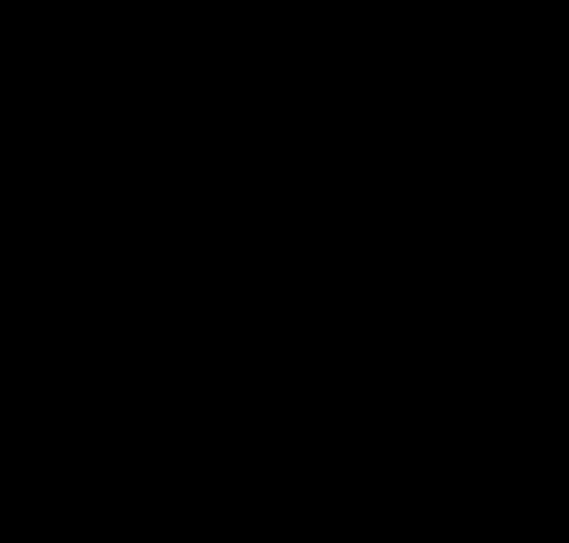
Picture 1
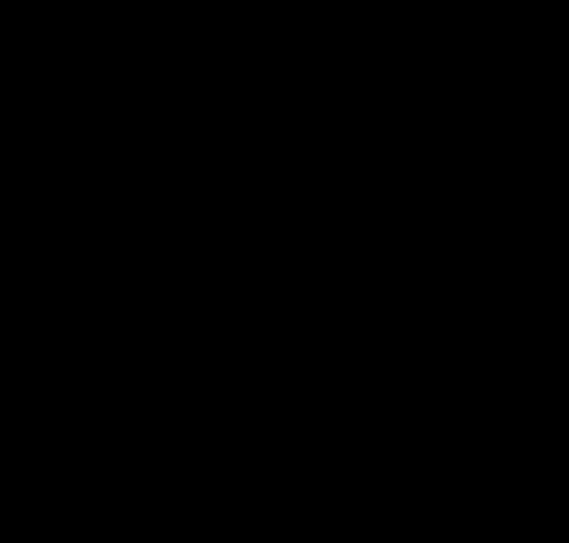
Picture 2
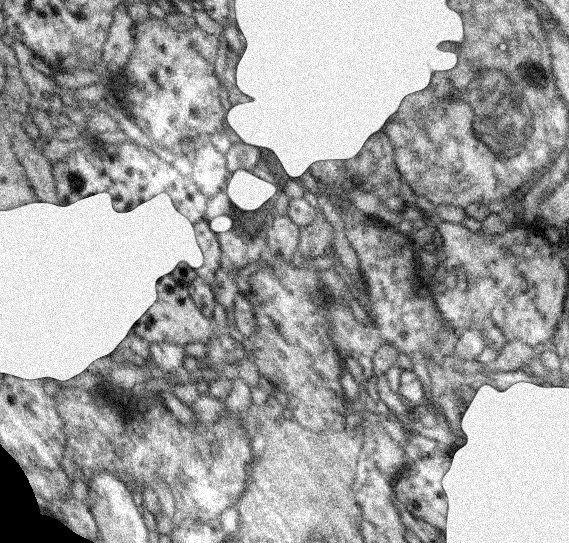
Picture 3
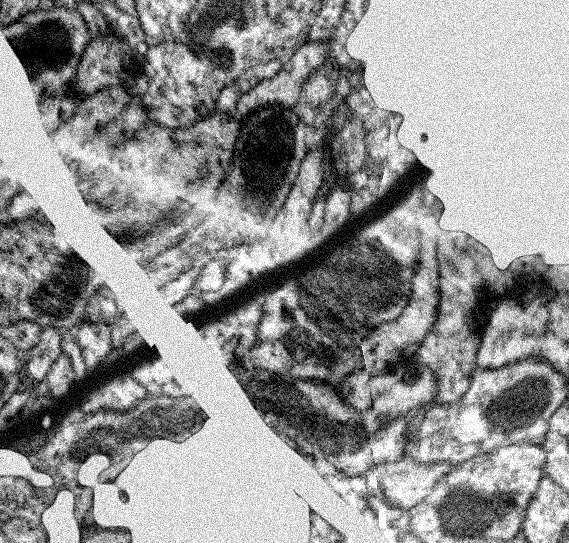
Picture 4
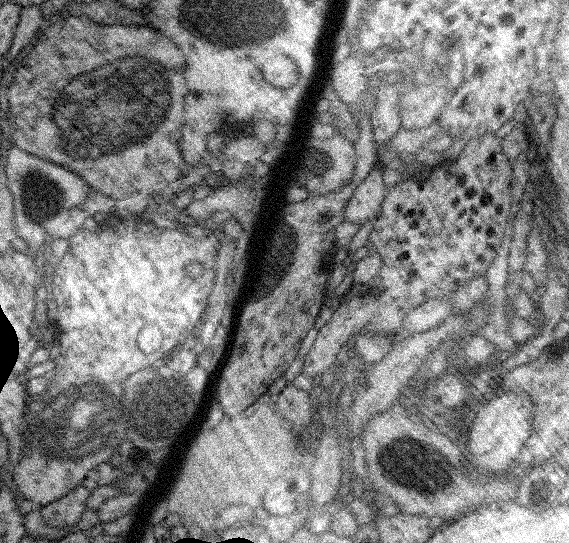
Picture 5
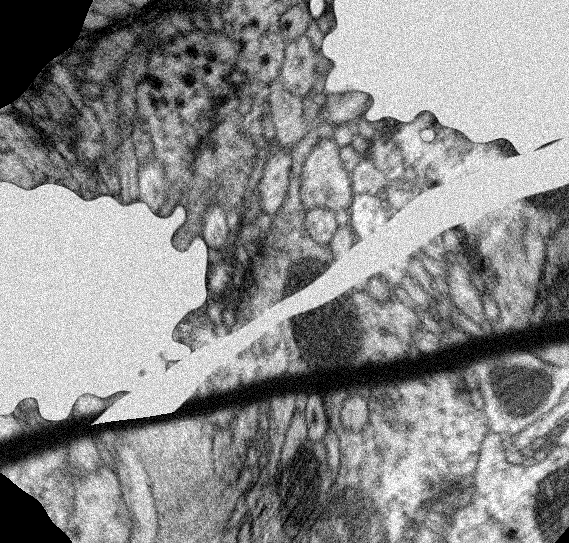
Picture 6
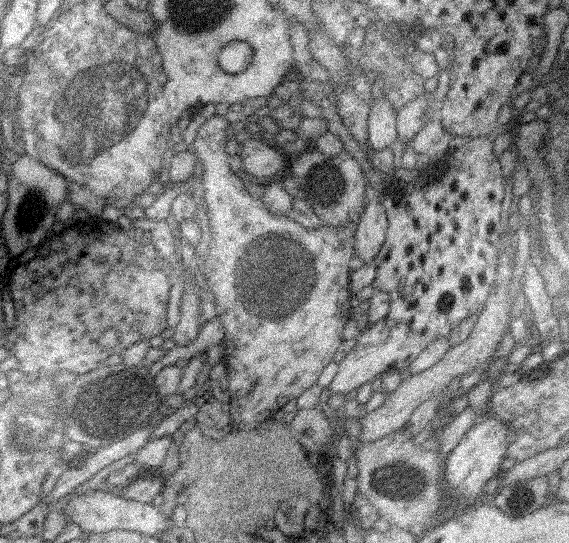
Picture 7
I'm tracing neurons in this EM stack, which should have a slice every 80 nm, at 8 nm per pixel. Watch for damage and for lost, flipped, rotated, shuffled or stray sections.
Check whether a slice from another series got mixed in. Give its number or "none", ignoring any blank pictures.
4

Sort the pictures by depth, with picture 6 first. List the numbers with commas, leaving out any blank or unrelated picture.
6, 5, 7, 3

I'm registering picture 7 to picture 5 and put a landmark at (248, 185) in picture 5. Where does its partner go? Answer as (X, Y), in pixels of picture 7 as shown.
(190, 173)

